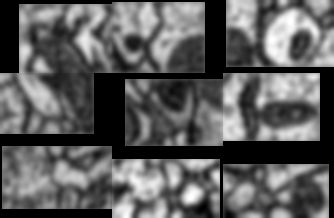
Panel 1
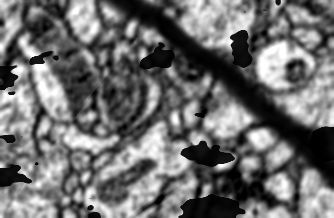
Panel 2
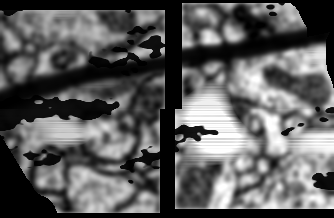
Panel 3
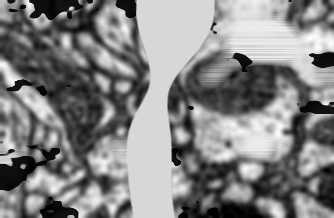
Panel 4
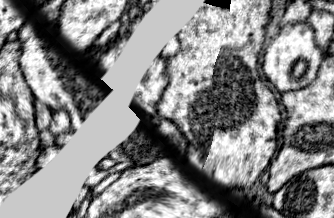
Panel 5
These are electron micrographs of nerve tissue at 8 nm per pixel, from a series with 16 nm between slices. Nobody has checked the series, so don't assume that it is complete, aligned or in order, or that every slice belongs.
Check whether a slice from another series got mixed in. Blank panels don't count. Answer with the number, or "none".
none

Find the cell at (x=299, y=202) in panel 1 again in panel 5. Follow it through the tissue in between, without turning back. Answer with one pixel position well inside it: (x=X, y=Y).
(x=313, y=193)

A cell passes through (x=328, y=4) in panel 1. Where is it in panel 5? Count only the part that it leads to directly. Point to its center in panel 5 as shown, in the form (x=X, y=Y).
(x=324, y=24)

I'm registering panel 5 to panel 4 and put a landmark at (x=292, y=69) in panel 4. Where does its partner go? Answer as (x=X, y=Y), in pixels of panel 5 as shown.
(x=265, y=76)

